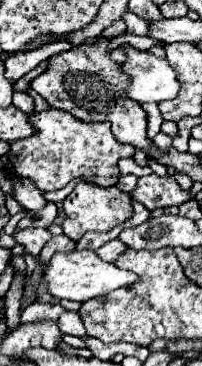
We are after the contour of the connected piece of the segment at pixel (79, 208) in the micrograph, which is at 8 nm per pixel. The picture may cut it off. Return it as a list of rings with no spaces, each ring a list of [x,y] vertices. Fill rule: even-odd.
[[[79,182],[73,188],[73,192],[63,200],[63,210],[65,210],[67,218],[61,226],[63,226],[63,232],[71,240],[79,240],[89,230],[97,230],[97,232],[111,230],[111,228],[123,224],[125,220],[129,220],[131,214],[133,214],[129,194],[121,192],[117,186],[103,188],[103,186],[97,186],[97,184],[91,184],[91,182]]]

